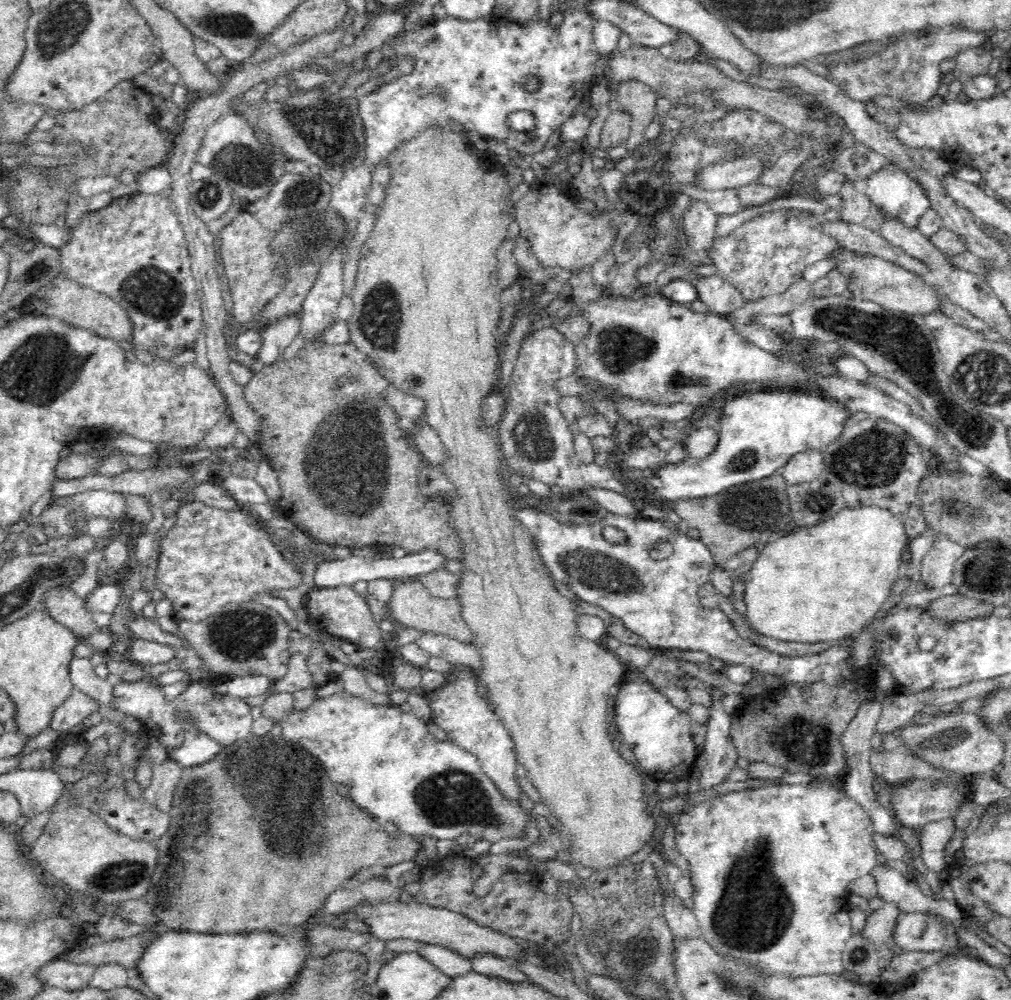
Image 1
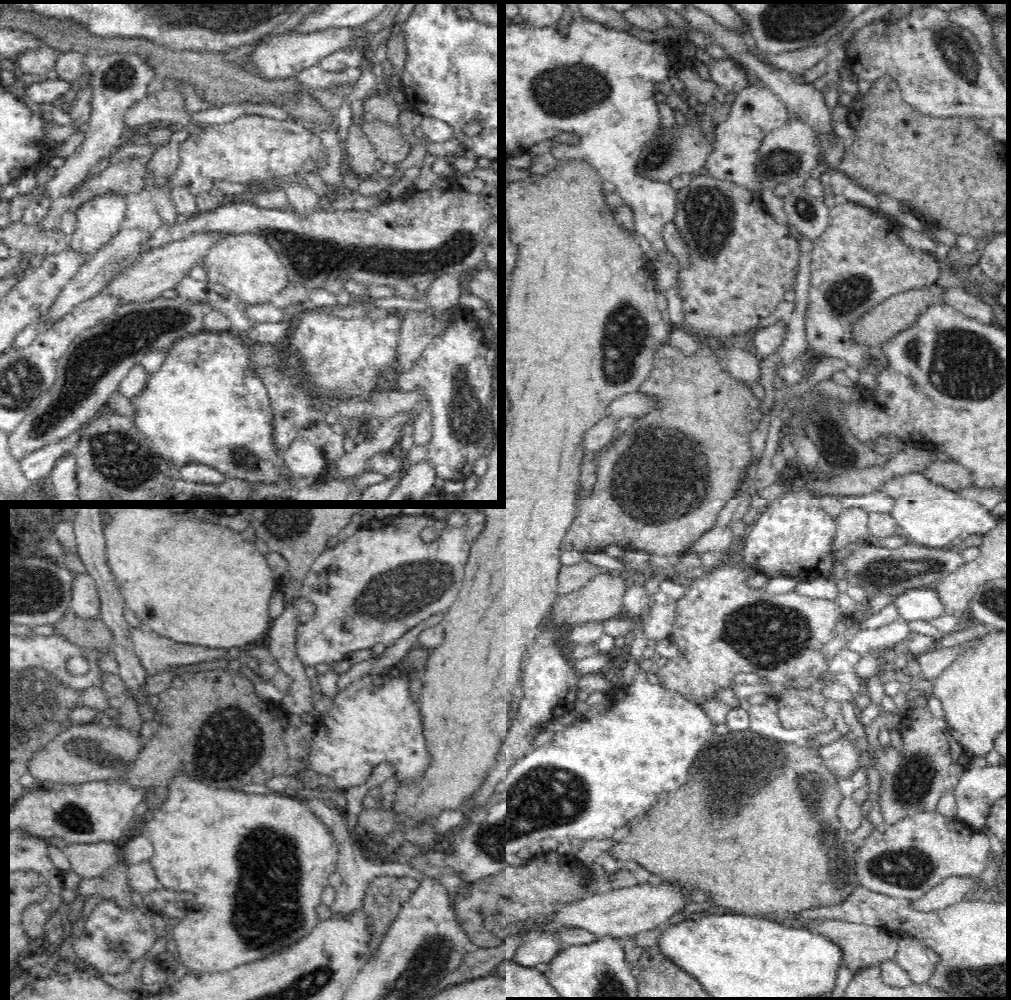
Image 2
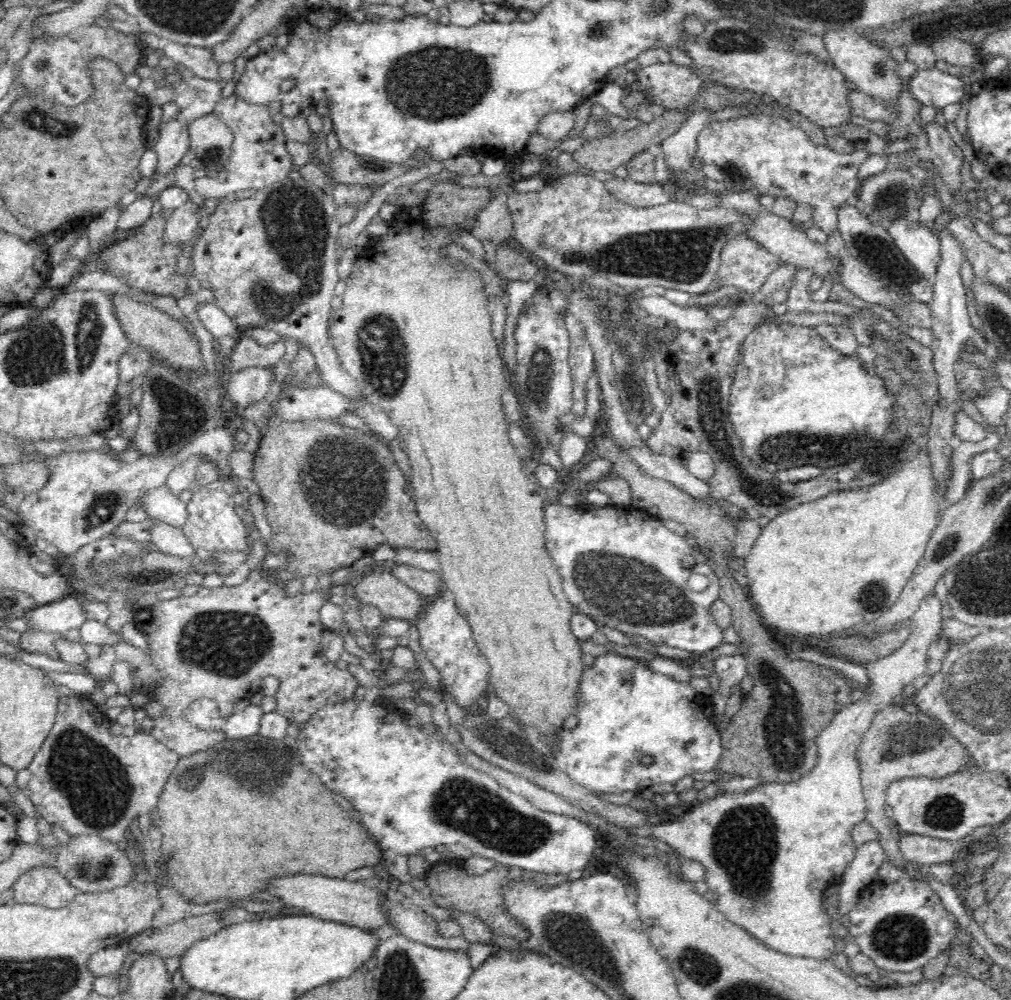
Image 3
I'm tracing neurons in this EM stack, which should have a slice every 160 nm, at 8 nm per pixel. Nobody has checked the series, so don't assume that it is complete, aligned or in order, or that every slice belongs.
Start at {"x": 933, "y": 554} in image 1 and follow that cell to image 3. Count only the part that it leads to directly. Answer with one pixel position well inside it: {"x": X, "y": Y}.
{"x": 770, "y": 852}

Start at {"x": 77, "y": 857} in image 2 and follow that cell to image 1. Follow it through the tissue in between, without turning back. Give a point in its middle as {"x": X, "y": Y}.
{"x": 934, "y": 836}

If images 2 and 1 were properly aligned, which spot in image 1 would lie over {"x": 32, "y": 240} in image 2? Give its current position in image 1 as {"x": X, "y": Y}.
{"x": 969, "y": 237}

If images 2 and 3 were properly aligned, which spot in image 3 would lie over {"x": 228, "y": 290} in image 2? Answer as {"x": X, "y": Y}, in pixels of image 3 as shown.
{"x": 773, "y": 287}

